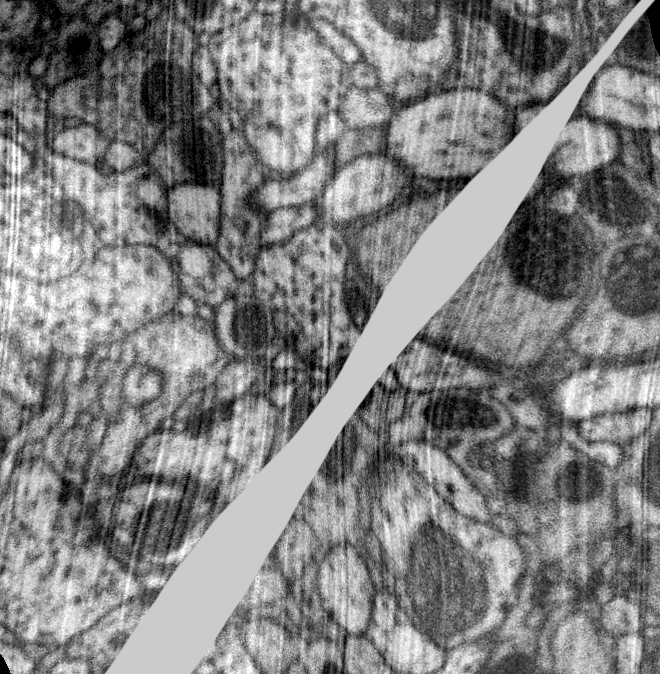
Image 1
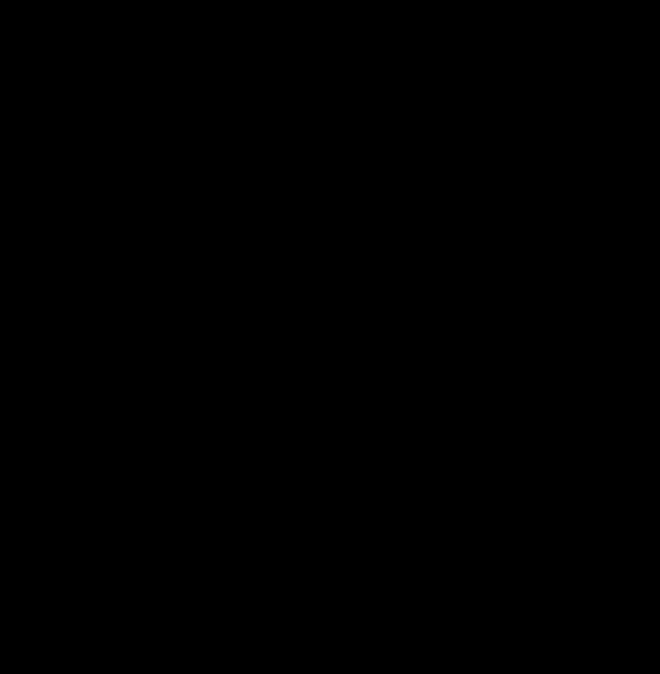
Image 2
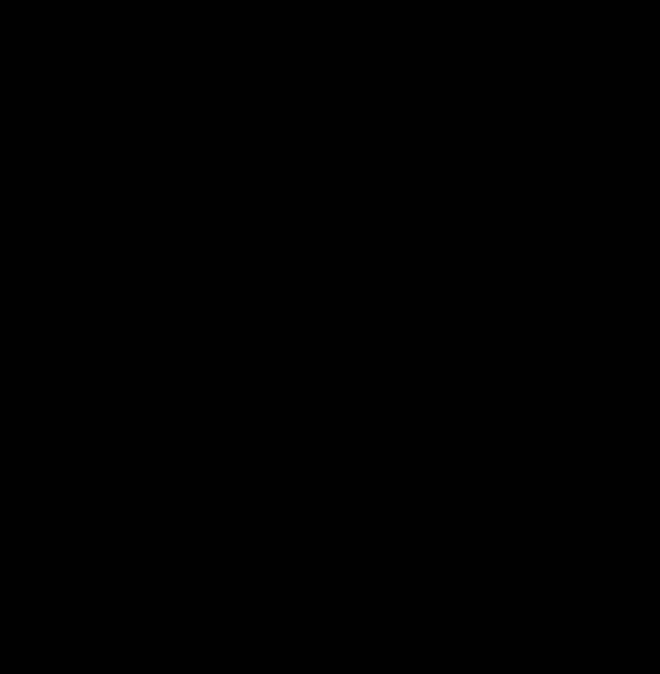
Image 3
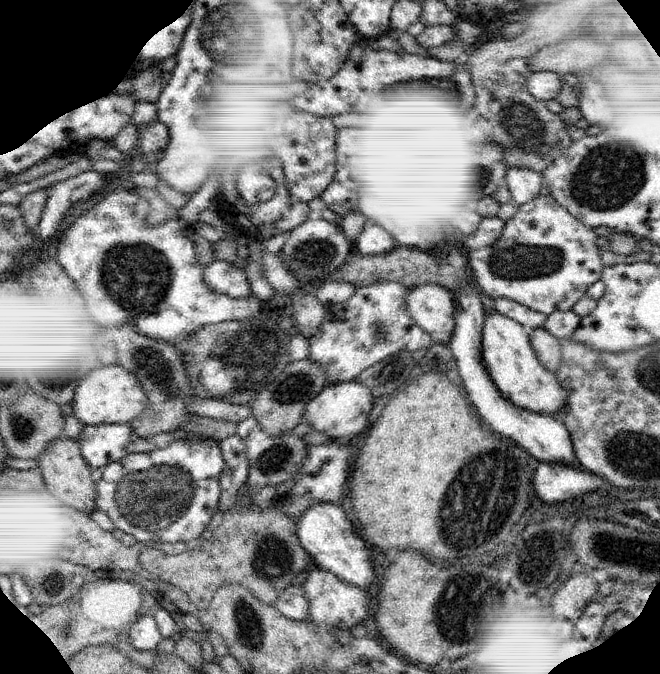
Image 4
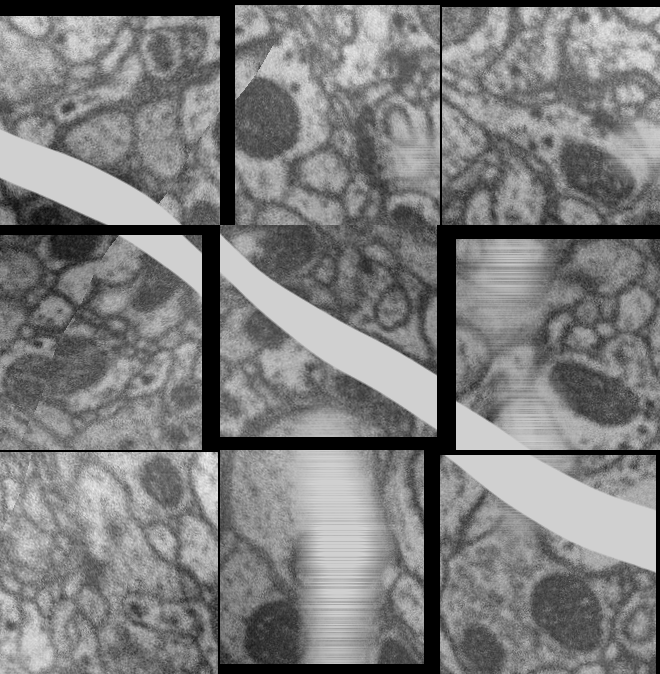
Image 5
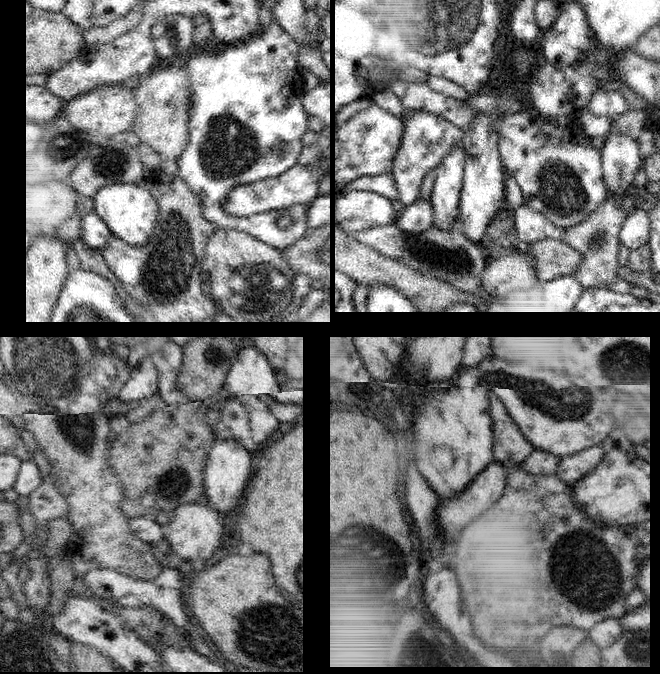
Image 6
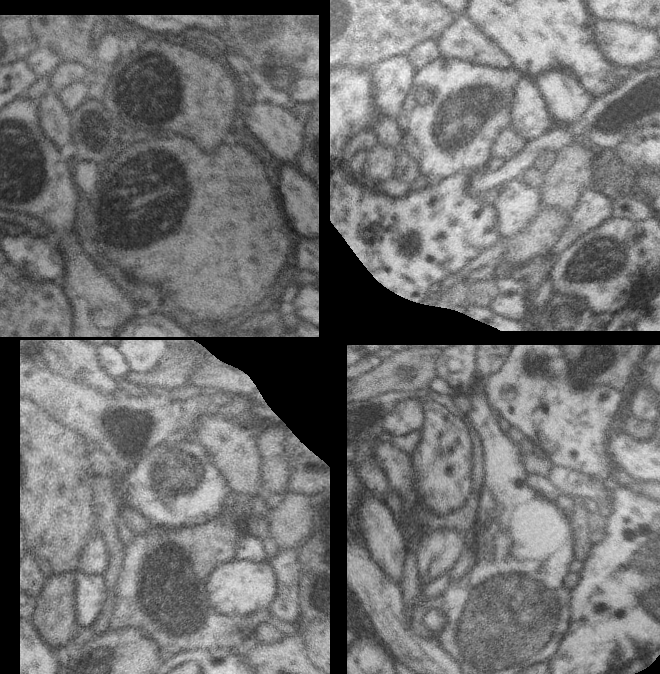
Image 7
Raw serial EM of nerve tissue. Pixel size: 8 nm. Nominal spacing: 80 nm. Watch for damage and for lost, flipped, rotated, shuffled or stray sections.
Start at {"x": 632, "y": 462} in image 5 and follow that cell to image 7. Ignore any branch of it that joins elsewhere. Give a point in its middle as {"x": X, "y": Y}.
{"x": 335, "y": 106}

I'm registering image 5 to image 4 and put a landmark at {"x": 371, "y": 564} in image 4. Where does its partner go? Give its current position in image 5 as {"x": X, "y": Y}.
{"x": 227, "y": 536}

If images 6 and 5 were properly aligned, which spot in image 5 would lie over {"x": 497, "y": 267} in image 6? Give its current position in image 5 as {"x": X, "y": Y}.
{"x": 562, "y": 275}

